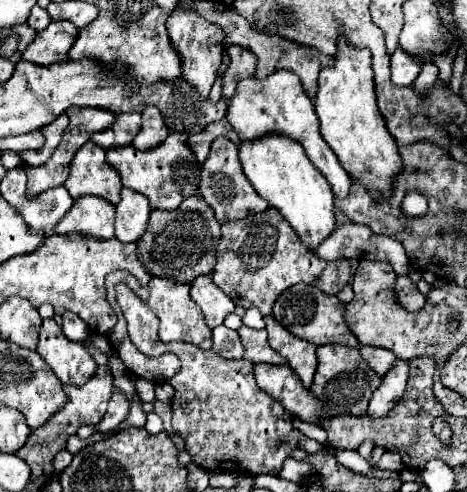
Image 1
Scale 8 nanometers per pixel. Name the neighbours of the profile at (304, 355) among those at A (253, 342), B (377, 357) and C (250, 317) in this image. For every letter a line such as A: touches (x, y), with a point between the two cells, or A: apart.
A: touches (275, 349)
B: apart
C: touches (264, 321)

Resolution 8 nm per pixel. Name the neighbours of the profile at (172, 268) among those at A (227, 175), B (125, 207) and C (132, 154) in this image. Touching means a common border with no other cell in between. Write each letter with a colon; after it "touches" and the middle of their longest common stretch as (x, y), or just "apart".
A: touches (210, 207)
B: touches (146, 226)
C: touches (178, 204)

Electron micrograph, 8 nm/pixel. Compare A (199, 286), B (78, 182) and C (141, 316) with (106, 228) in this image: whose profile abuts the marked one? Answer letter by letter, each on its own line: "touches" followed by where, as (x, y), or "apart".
A: apart
B: touches (95, 196)
C: apart

